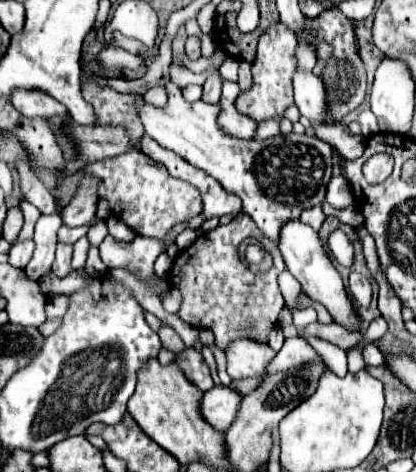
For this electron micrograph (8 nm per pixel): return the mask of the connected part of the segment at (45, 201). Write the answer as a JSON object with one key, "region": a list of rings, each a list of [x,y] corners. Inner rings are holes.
{"region":[[[20,161],[17,170],[20,176],[21,194],[44,215],[57,213],[55,200],[42,182],[34,175],[29,165]]]}

